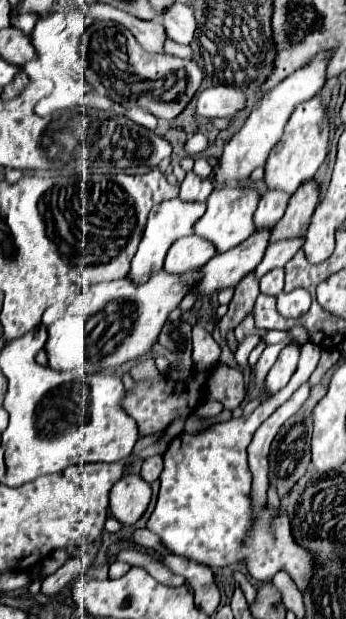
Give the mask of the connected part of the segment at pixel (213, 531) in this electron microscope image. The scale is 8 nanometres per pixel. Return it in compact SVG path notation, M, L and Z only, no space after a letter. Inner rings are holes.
M313 343L303 345L299 367L287 387L283 387L275 397L267 397L251 415L215 423L195 437L183 433L171 441L163 455L165 469L161 473L157 505L147 521L147 529L157 533L171 553L207 567L243 563L251 579L261 583L269 583L275 573L285 571L301 593L309 591L311 577L315 573L313 553L295 541L289 519L279 509L269 509L269 505L265 505L261 513L253 511L253 503L249 499L251 473L247 469L247 445L251 443L257 427L311 377L319 361L319 351L321 349ZM285 529L289 531L289 545L285 545Z

